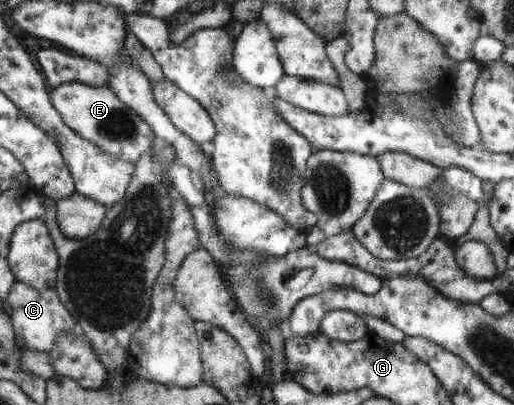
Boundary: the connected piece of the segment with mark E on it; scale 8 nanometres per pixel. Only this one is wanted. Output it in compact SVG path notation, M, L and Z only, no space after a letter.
M64 83L51 92L53 107L61 114L62 120L83 139L101 148L109 155L116 155L123 161L135 164L146 153L150 153L156 135L150 125L134 110L127 107L109 87L89 87L83 83Z

